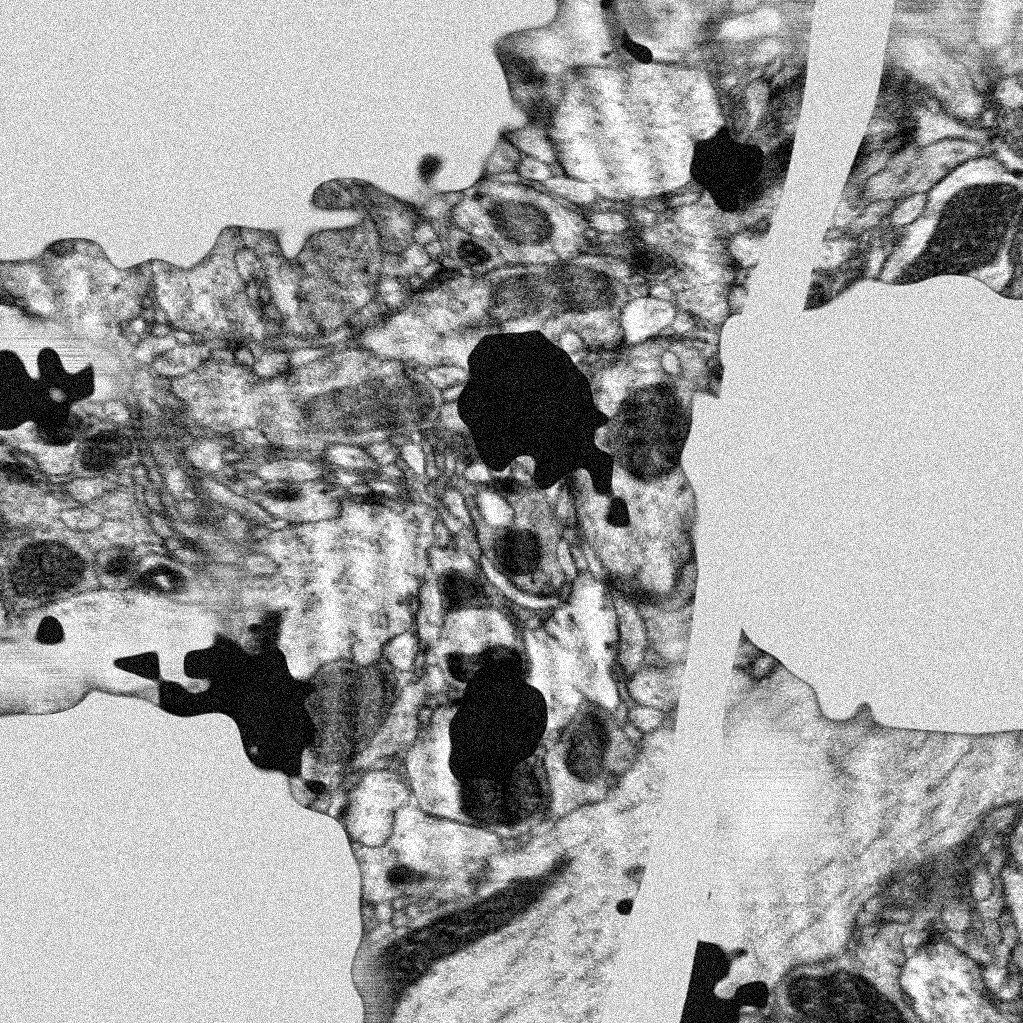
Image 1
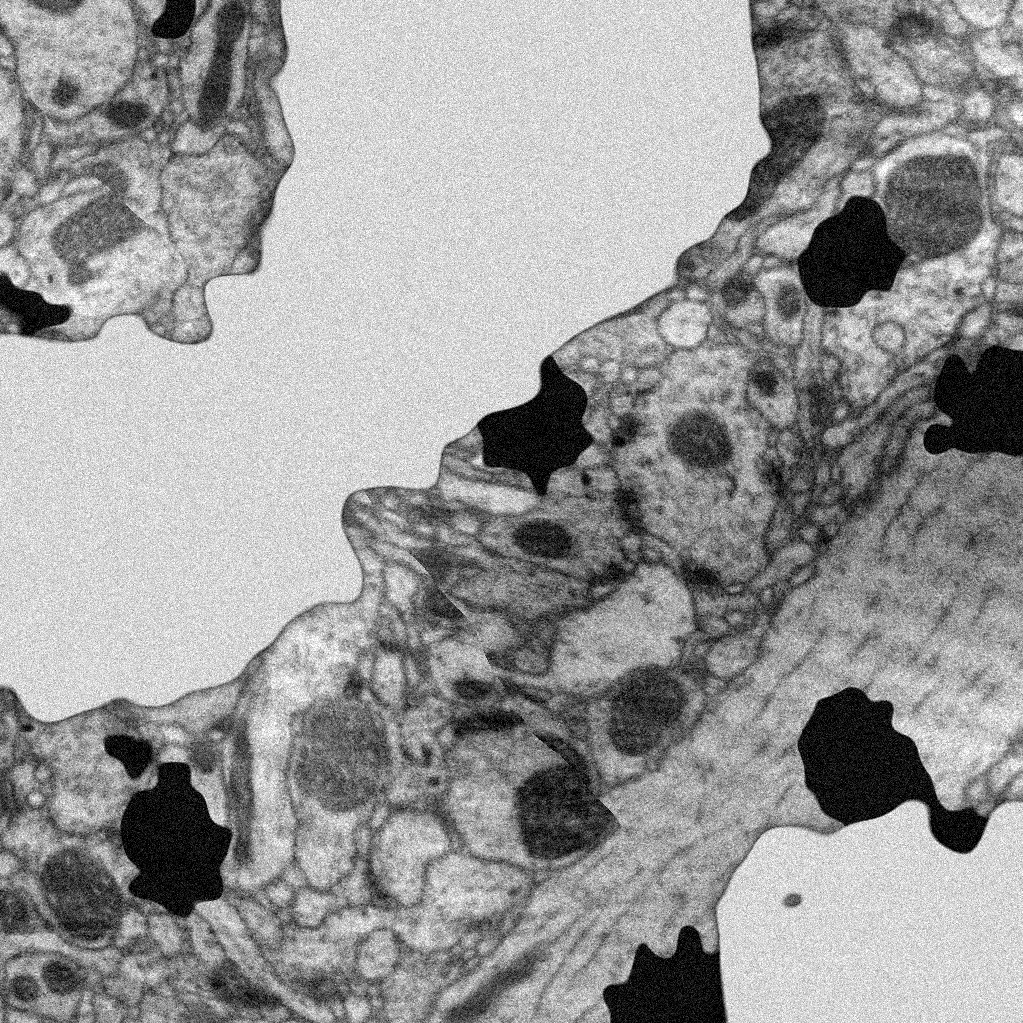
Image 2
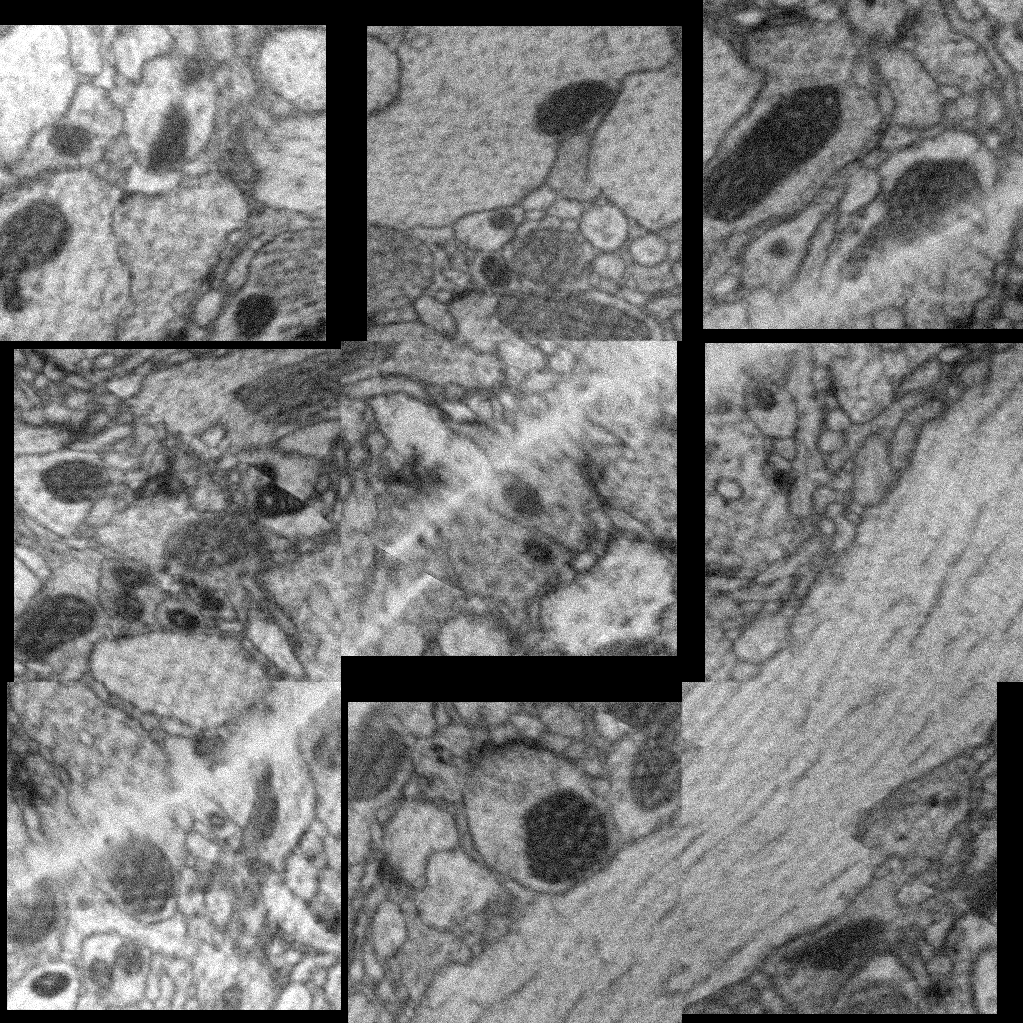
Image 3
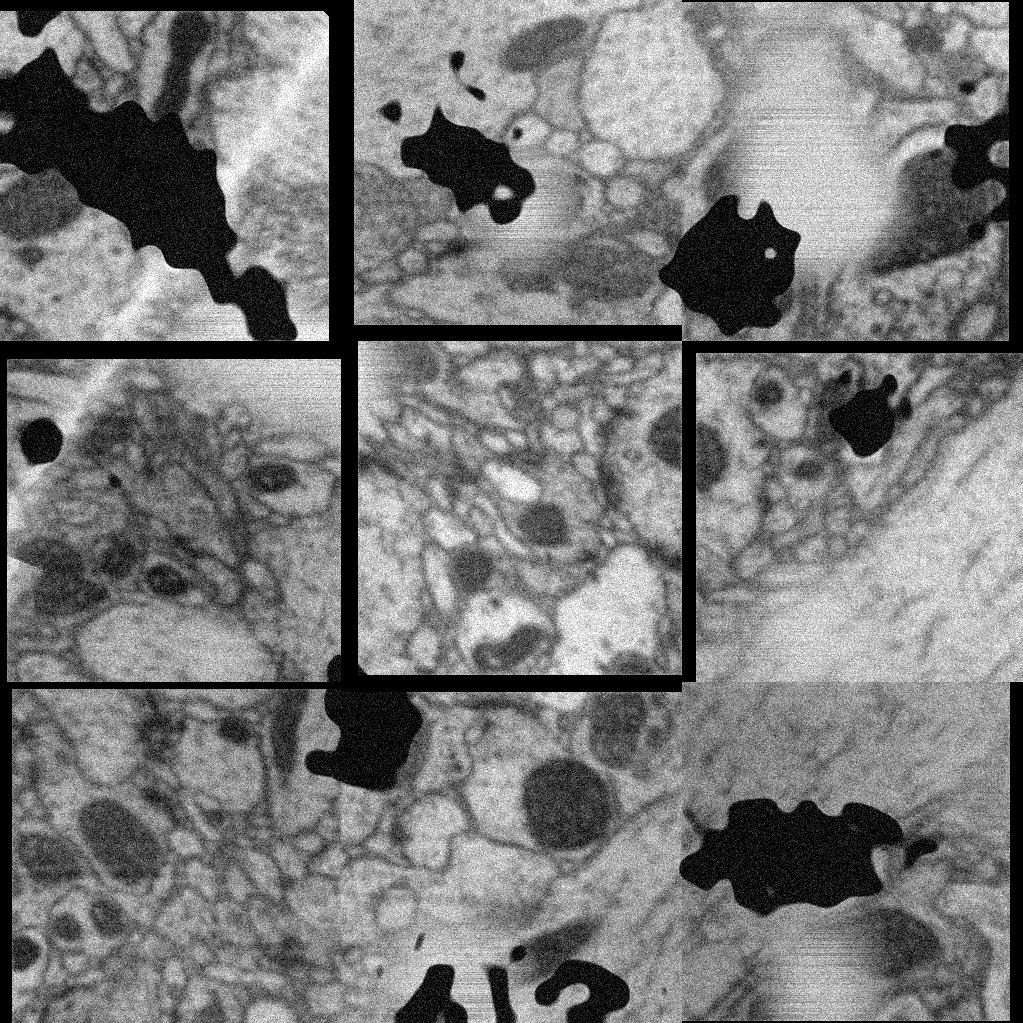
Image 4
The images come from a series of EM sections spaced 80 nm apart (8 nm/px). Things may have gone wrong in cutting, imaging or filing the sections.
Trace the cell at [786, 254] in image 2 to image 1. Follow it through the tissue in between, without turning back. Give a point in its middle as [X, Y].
[753, 248]

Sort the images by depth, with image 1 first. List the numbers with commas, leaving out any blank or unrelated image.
1, 4, 2, 3

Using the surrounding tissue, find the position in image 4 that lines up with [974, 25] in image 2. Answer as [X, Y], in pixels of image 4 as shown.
[985, 24]

